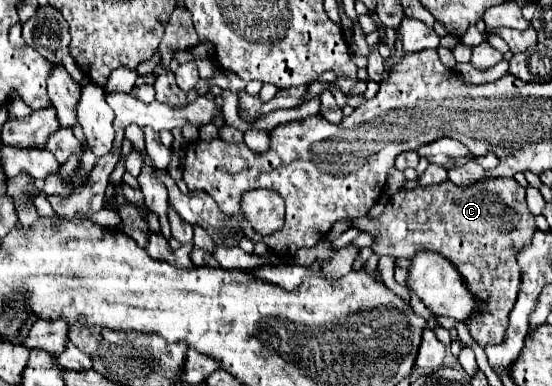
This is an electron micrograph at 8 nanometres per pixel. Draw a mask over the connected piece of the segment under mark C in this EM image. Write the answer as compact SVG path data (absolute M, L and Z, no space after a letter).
M487 177L481 181L475 181L473 185L461 187L455 185L453 181L443 181L437 185L427 185L427 187L417 187L413 191L401 189L397 191L389 203L385 205L385 211L379 219L369 219L361 217L355 219L355 227L371 233L375 237L373 241L373 251L377 255L391 255L391 257L413 257L419 251L437 251L449 261L455 261L459 265L463 279L471 283L471 289L481 297L489 301L487 313L473 317L467 321L469 331L473 339L485 347L489 343L501 343L507 331L507 319L509 311L513 309L517 301L517 293L521 287L521 267L517 265L517 253L531 243L533 231L535 231L535 215L529 211L527 201L525 201L525 189L515 181L515 179L495 179Z

